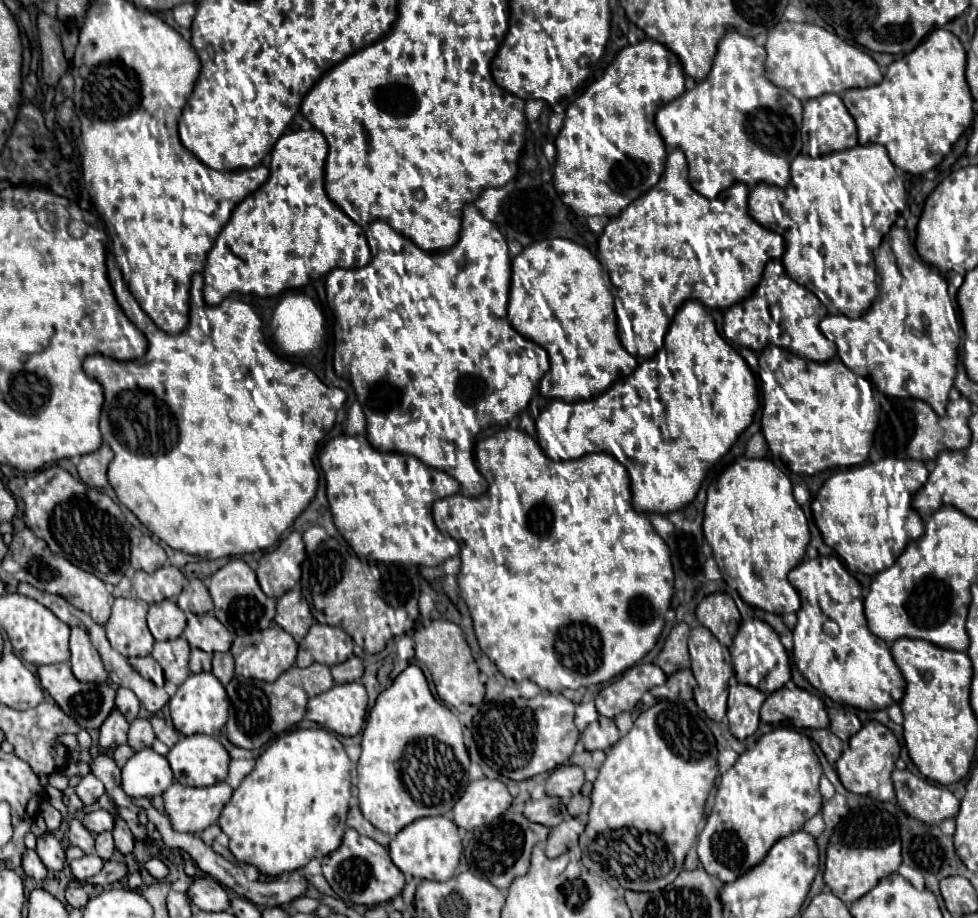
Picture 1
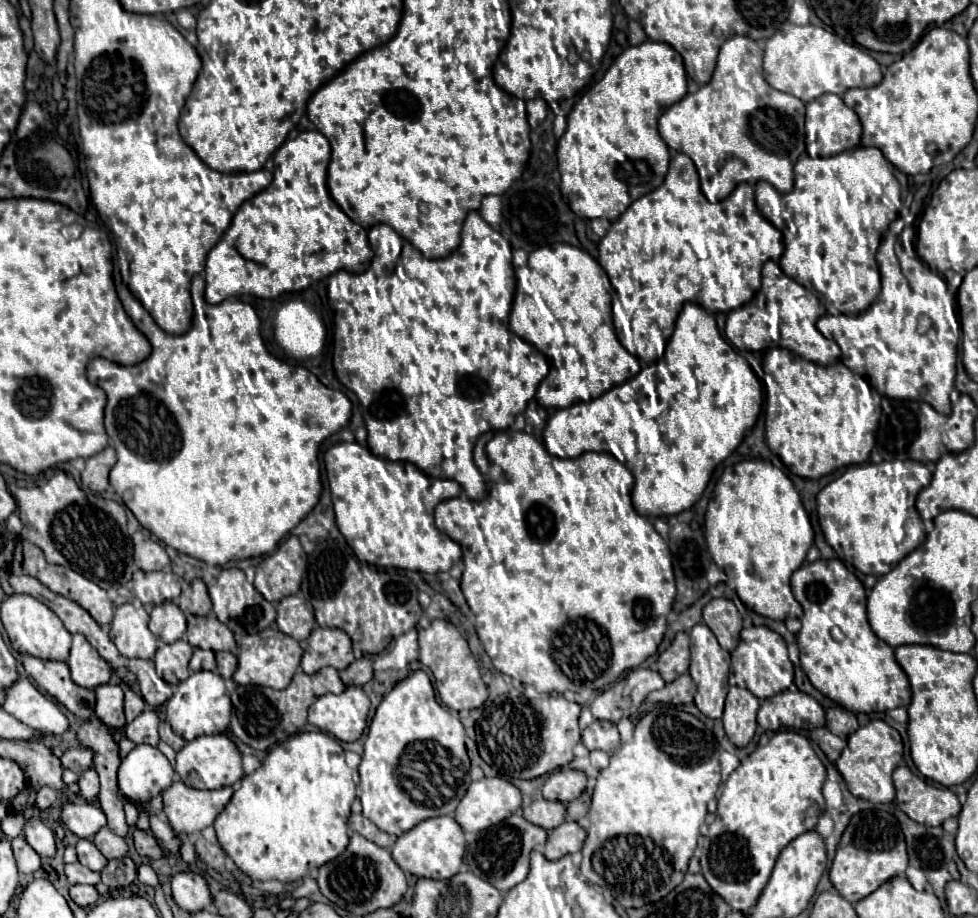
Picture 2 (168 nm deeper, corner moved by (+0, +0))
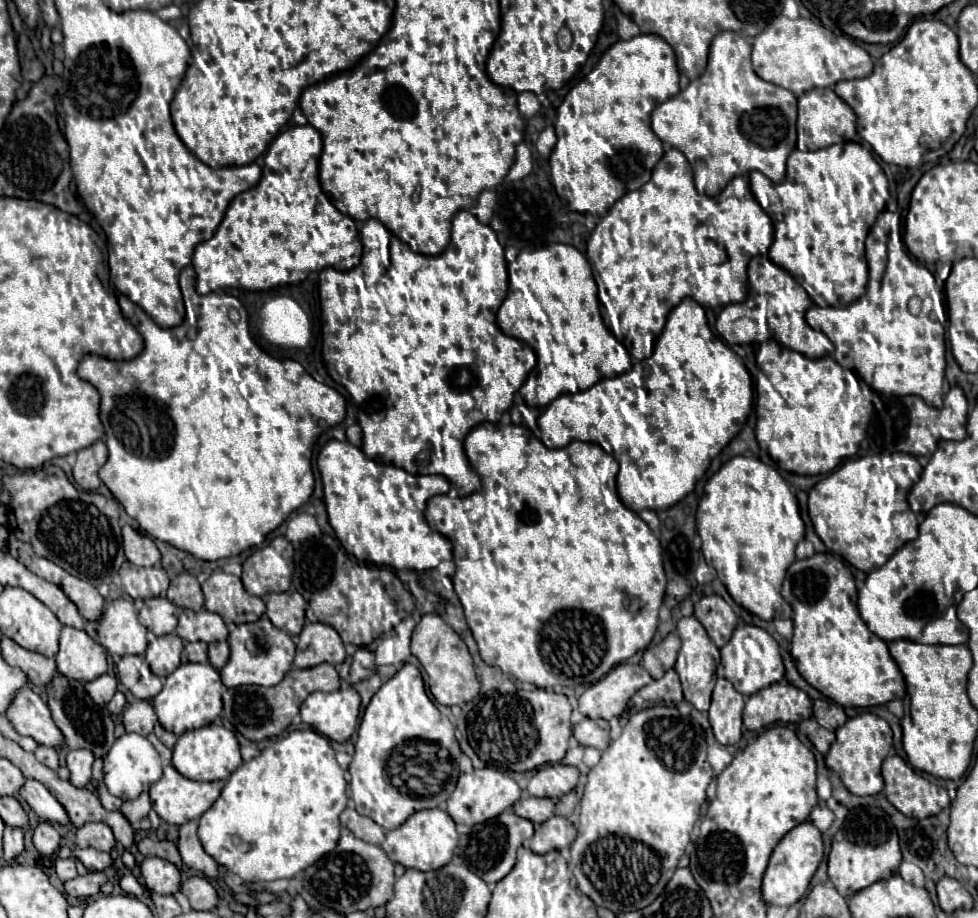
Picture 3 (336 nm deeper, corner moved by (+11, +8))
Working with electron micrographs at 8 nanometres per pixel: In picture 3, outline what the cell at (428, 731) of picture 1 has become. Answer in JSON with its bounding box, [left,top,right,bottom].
[349,664,461,830]

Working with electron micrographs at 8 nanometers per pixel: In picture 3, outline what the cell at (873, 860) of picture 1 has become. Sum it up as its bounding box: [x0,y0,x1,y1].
[827,806,901,898]

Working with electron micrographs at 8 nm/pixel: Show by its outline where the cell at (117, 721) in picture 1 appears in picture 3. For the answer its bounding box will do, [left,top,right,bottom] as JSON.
[85,674,117,708]

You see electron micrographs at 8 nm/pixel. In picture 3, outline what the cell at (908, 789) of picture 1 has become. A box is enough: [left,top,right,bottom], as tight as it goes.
[883,756,951,816]

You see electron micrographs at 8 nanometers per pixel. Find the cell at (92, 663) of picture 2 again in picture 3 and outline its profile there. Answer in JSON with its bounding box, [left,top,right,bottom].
[57,626,107,682]

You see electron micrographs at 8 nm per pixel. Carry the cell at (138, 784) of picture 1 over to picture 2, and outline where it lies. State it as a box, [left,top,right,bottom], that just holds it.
[118,744,174,802]

